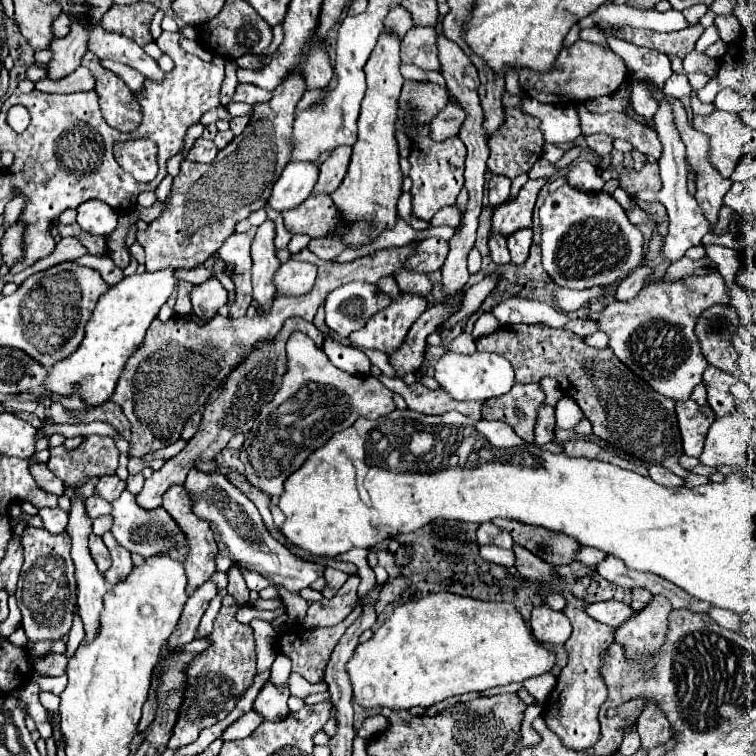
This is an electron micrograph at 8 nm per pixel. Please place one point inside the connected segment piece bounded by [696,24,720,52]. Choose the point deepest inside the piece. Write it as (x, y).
(710, 35)

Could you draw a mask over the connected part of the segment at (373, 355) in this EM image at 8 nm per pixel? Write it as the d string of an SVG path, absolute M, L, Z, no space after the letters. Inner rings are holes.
M357 348L363 351L371 364L377 366L383 374L389 377L396 377L396 372L388 362L388 356L384 352L374 349Z

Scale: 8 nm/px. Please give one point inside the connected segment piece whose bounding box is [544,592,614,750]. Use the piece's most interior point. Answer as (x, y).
(572, 713)

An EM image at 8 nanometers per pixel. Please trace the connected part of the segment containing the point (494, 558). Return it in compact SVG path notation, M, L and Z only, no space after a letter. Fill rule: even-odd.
M489 544L480 546L480 554L486 560L494 562L494 564L500 564L500 566L504 564L506 568L512 568L514 566L514 554L512 554L512 550L502 550L498 546Z

